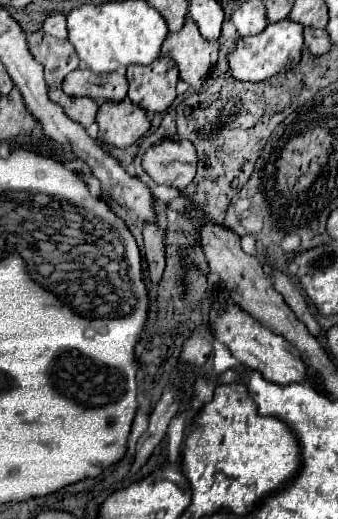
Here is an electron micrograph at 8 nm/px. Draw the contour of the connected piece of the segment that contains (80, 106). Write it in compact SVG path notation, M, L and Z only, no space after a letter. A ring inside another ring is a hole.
M61 89L49 91L49 99L59 103L63 107L63 111L67 113L67 117L81 123L83 127L89 127L91 123L95 123L95 115L99 111L99 103L95 99L91 99L91 97L69 97Z

